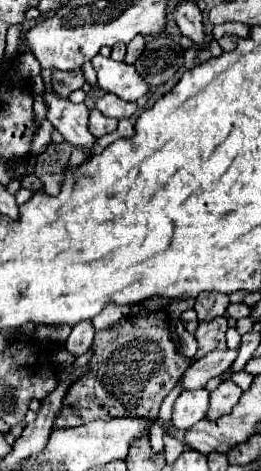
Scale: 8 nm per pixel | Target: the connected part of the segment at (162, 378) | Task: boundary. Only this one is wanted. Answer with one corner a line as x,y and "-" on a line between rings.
163,311
153,313
147,319
123,317
111,329
97,333
91,345
93,355
87,363
87,373
67,389
53,429
79,427
95,419
157,417
161,401
189,367
189,361
175,349
165,319

